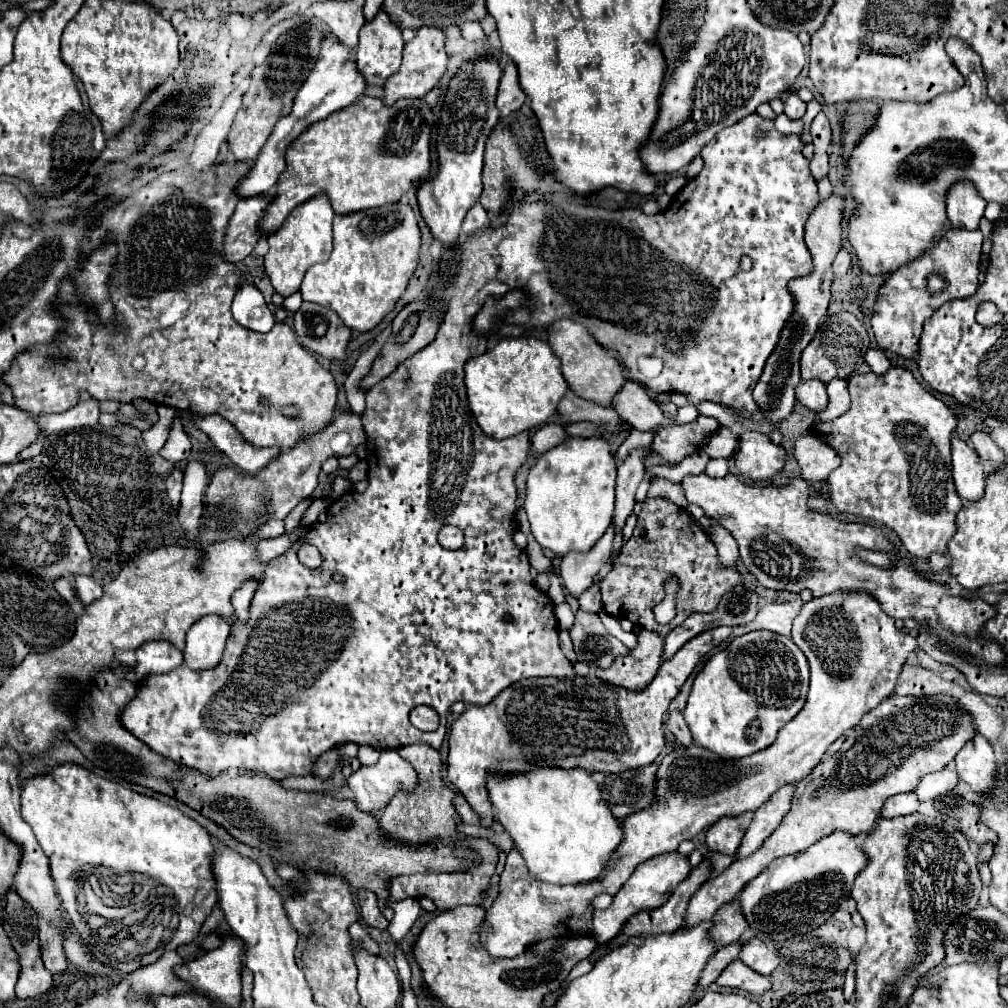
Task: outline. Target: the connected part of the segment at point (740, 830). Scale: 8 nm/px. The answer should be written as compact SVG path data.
M744 812L742 816L736 816L736 818L718 820L718 824L710 826L710 830L706 832L708 848L722 854L734 854L736 848L740 846L740 840L748 824L752 822L752 816L754 816L752 812Z

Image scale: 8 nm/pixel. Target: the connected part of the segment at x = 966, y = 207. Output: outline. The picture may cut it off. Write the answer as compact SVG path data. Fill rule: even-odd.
M958 182L948 192L948 220L954 228L962 230L976 230L982 216L986 202L978 196L970 182Z

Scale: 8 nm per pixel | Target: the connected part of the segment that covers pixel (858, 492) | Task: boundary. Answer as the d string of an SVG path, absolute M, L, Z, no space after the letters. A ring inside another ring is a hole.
M890 368L884 376L872 372L852 376L848 388L852 398L850 410L832 422L812 424L810 428L812 434L818 432L818 438L830 444L842 458L842 464L826 480L832 504L840 512L886 524L898 534L904 548L914 558L928 558L932 552L946 554L948 540L956 532L956 512L962 508L962 500L954 492L954 480L950 476L950 436L956 428L954 412L904 368ZM890 482L898 482L892 492L888 490L892 488Z

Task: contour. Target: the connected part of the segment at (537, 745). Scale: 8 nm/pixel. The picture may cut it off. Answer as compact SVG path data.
M714 628L714 630L708 630L708 632L702 632L698 634L696 638L692 638L686 646L682 646L678 650L676 656L672 656L670 660L662 662L656 678L648 684L646 690L642 692L628 692L624 688L618 688L618 686L612 686L612 684L606 684L602 680L598 680L594 674L582 678L582 676L576 676L572 680L562 680L562 678L528 678L528 680L522 680L522 682L516 682L512 686L508 686L506 690L502 690L490 704L486 706L476 706L476 704L470 704L464 714L452 722L452 728L450 728L450 736L448 736L448 782L452 786L456 786L456 790L462 792L462 796L468 800L468 804L482 816L482 826L488 826L492 820L494 820L494 812L492 812L492 804L488 800L488 792L486 792L486 772L490 770L502 770L502 772L528 772L530 766L560 766L560 768L584 768L588 772L604 772L604 774L612 774L612 772L624 772L624 770L638 770L638 768L644 768L648 766L650 762L654 762L658 758L658 754L662 752L664 748L664 732L662 732L662 724L664 724L664 718L666 718L666 710L668 710L668 704L672 702L672 698L680 692L682 684L686 682L686 678L692 674L694 666L700 662L700 658L704 654L708 654L714 646L714 642L718 642L718 638L726 638L728 628Z

